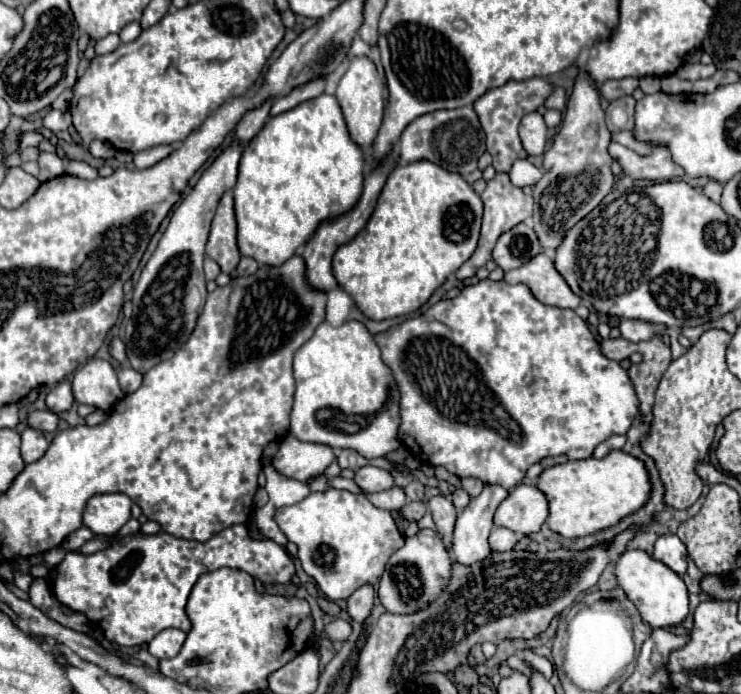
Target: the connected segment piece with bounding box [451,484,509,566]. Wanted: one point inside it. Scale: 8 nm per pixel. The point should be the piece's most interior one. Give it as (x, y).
(473, 525)

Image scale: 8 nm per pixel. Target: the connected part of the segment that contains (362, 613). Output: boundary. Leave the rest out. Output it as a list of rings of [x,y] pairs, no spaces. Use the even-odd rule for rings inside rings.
[[[361,586],[359,590],[355,590],[355,592],[347,598],[347,614],[349,614],[349,618],[351,618],[353,622],[365,624],[367,618],[371,616],[373,600],[375,600],[373,586]]]

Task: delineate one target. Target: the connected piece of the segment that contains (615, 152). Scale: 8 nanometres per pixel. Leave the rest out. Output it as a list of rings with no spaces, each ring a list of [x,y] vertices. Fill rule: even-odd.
[[[611,142],[609,154],[623,166],[625,174],[637,180],[673,180],[681,178],[685,170],[675,170],[675,164],[667,158],[667,152],[653,152],[651,156],[639,156],[619,142]]]

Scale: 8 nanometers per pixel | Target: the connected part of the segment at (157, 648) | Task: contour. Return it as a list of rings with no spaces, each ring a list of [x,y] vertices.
[[[167,628],[163,632],[159,632],[151,642],[149,642],[149,652],[155,658],[173,658],[179,654],[183,642],[185,642],[185,632],[177,630],[177,628]]]

